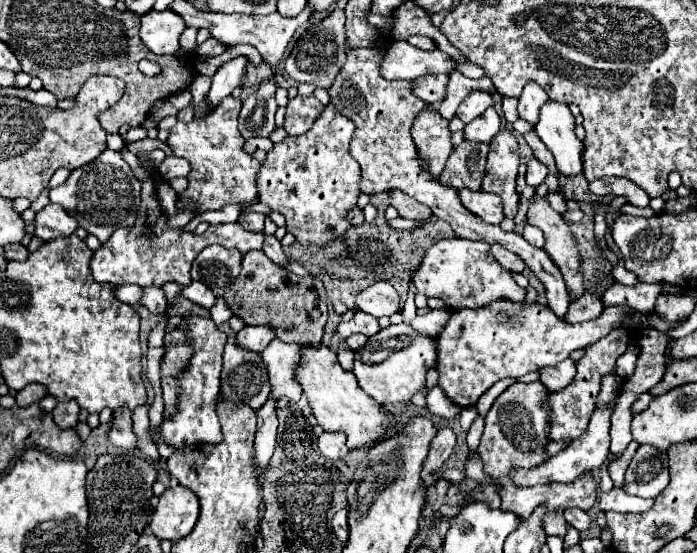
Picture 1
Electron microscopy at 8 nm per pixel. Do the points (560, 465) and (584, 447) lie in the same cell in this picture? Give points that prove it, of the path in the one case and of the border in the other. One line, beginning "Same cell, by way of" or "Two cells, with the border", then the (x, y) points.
Same cell, by way of (572, 456)

